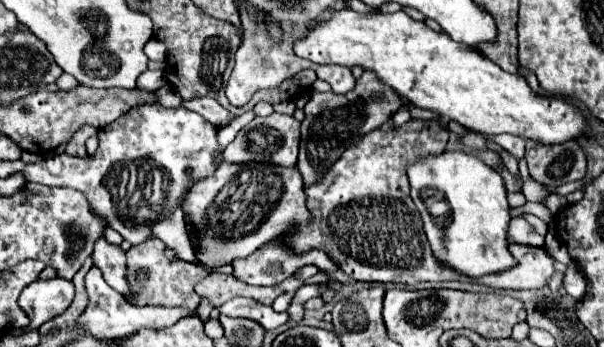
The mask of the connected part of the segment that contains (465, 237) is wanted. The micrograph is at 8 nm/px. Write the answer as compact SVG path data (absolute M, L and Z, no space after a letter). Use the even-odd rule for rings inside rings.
M442 151L432 157L424 157L406 167L410 179L410 195L422 215L428 241L434 255L444 265L472 277L484 277L490 273L506 271L516 265L508 251L506 229L510 223L510 207L506 201L506 187L502 175L488 167L474 155L464 151ZM428 193L444 193L448 209L444 215L432 215L428 205L432 203Z

